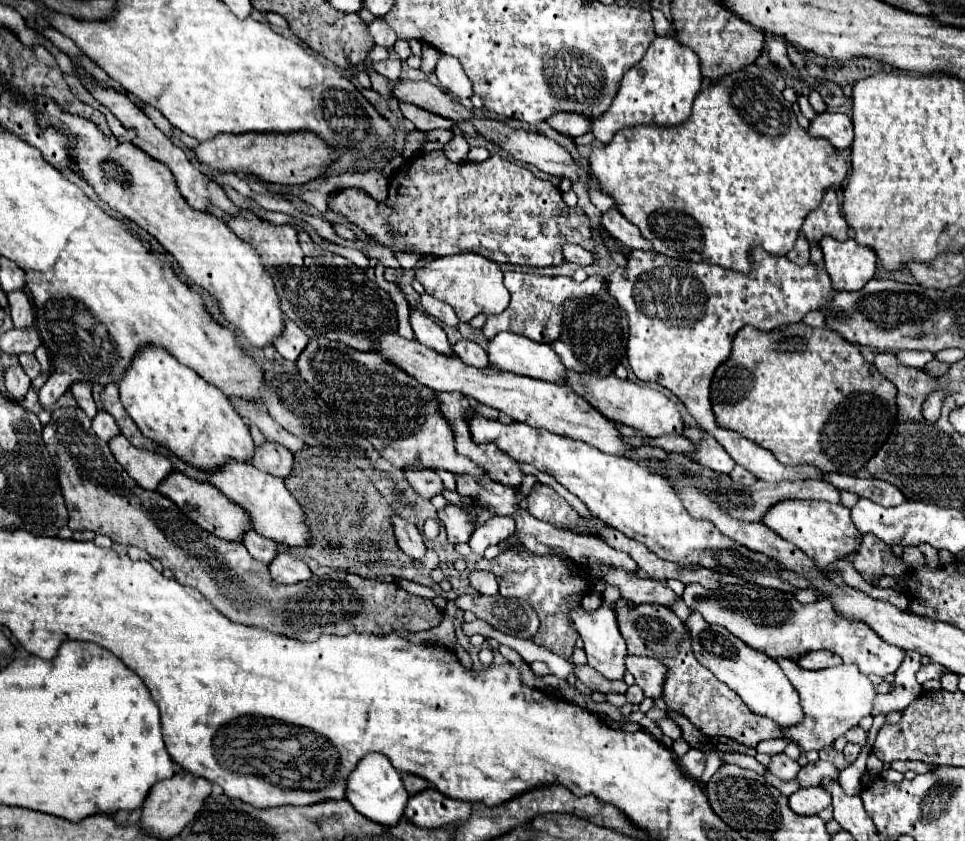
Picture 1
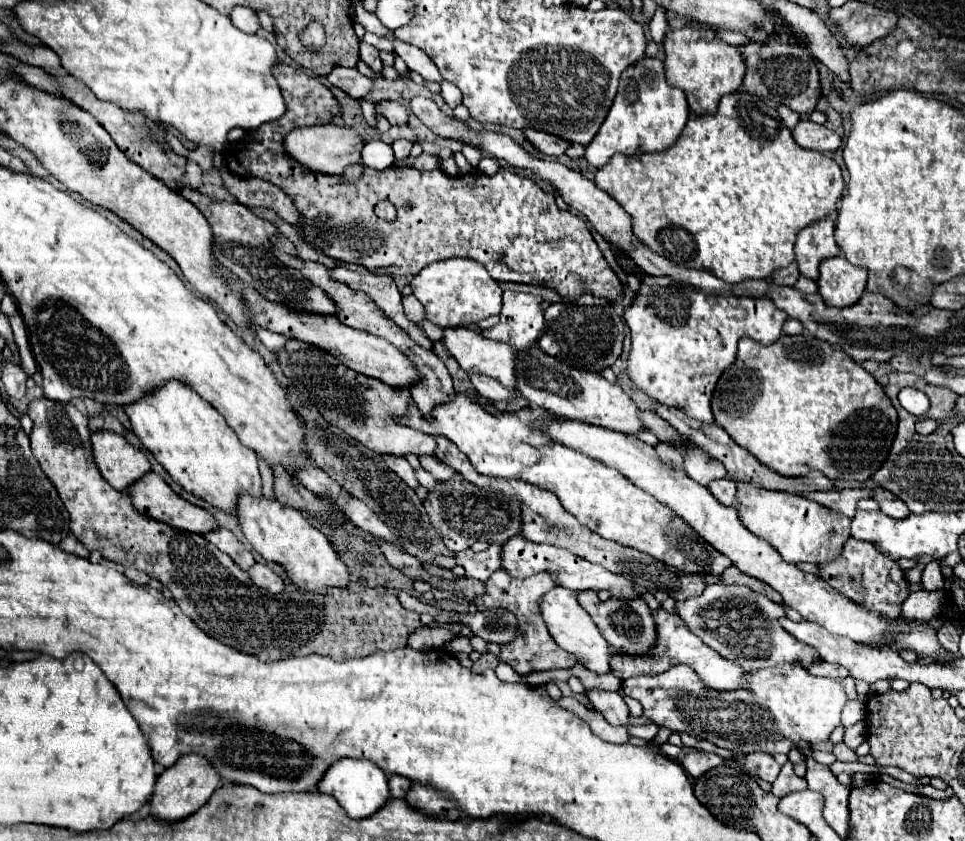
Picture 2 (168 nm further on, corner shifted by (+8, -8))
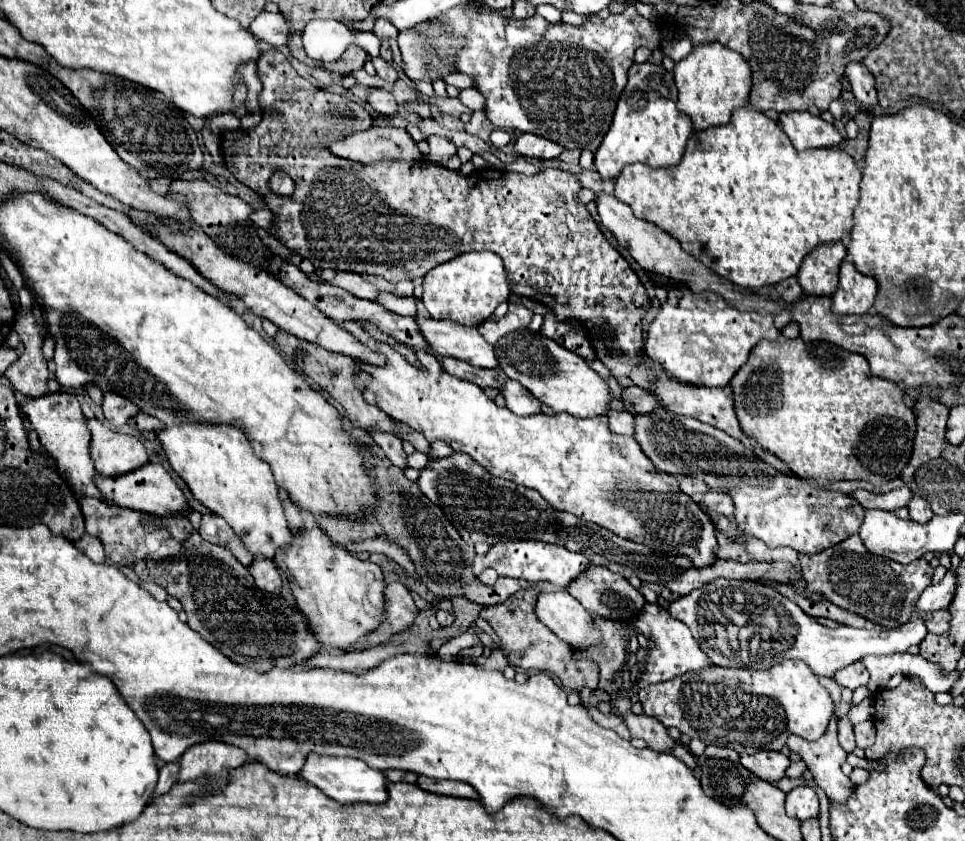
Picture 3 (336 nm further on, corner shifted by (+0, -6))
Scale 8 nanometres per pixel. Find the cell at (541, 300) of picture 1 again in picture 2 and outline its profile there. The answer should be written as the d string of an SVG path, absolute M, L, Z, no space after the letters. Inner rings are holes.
M504 291L500 323L482 331L484 337L522 349L532 347L544 331L542 299L526 293Z

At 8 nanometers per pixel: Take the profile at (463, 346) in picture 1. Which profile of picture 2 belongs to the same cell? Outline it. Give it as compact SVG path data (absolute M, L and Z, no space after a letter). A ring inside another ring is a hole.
M470 375L470 381L476 391L490 401L510 401L514 395L514 387L504 387L496 379L488 379L484 375Z

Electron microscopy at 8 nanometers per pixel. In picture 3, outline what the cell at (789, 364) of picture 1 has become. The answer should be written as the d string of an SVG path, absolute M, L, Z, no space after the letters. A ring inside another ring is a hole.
M802 337L782 343L760 341L750 351L748 363L732 377L730 387L742 431L762 449L782 459L794 475L812 487L828 487L840 479L862 479L882 485L898 477L910 459L916 429L914 413L904 405L896 383L872 375L868 361L858 353L824 341L806 343Z

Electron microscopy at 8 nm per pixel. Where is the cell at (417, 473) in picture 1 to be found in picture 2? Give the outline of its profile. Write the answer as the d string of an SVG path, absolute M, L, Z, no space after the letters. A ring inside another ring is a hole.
M382 455L384 457L384 463L412 489L418 487L418 481L414 477L414 469L410 467L410 463L404 459L404 457L398 457L398 455Z

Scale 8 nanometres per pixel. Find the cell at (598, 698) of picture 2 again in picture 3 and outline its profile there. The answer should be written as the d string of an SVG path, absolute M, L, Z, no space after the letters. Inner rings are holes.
M628 711L626 715L622 715L622 719L624 719L630 735L632 737L642 737L648 743L648 747L654 749L654 751L668 751L676 743L674 739L668 737L666 727L660 721L648 717L646 713L634 715L632 711Z

